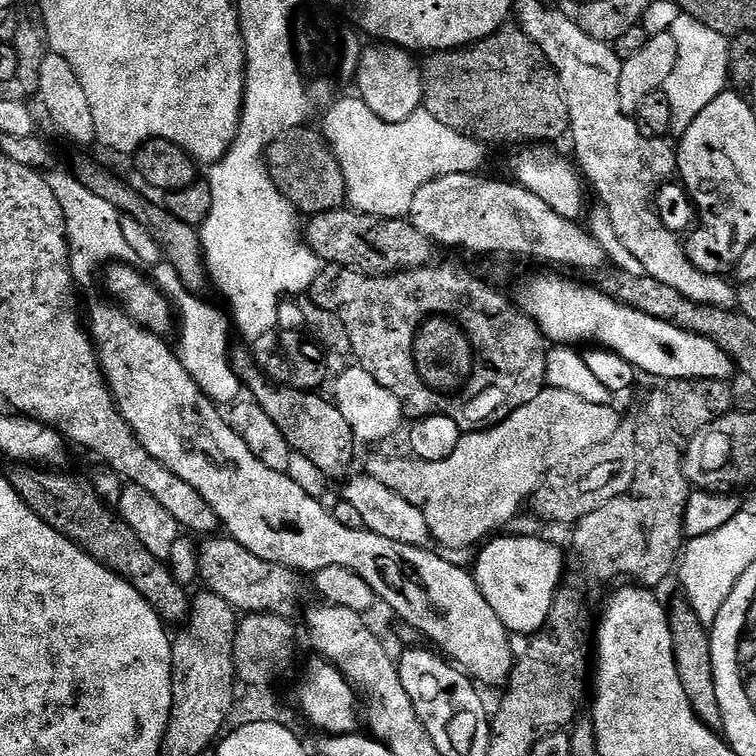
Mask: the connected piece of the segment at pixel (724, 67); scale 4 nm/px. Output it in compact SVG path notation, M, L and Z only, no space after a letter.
M681 15L674 22L671 31L676 43L676 61L668 77L664 79L662 89L664 97L670 102L672 111L671 131L683 134L710 102L728 87L728 41L729 37L710 30L710 26L702 26L694 18Z

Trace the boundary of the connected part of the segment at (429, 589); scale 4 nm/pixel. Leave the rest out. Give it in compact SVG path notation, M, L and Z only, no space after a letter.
M115 303L96 304L92 313L87 313L86 324L90 329L96 355L100 357L100 369L104 372L104 380L112 391L116 401L116 409L126 418L132 428L136 440L146 446L146 450L166 470L178 474L182 482L190 482L202 498L214 510L217 521L223 531L237 540L250 554L258 554L258 558L266 558L266 562L281 564L287 568L295 568L301 574L311 574L318 570L326 570L326 566L346 566L346 570L354 570L358 578L366 578L366 586L374 590L377 601L385 604L392 612L397 612L409 628L416 629L425 641L433 640L450 659L461 664L470 675L484 684L507 685L508 675L512 673L514 652L508 639L510 633L505 628L498 614L490 610L490 602L482 598L482 590L476 584L476 577L467 567L448 560L447 555L431 552L431 547L408 545L390 541L367 528L350 530L332 517L321 501L293 482L287 472L270 470L254 454L250 454L250 446L230 430L227 419L221 409L194 382L192 375L182 366L179 355L168 349L168 340L141 328L134 323L123 308Z

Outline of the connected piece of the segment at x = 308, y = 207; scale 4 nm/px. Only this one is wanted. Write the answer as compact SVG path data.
M312 126L291 128L278 134L278 138L270 142L266 163L274 186L294 205L297 213L311 218L323 212L335 212L337 208L345 207L348 191L342 166L328 141L317 129L315 132Z

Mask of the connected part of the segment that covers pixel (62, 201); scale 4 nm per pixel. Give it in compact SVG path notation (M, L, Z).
M49 171L46 179L50 190L54 190L54 198L58 198L58 206L64 215L64 235L68 237L68 257L73 281L80 286L90 283L95 278L96 271L98 276L105 262L135 261L134 250L130 250L130 242L126 242L122 235L120 212L114 210L110 202L96 197L91 190L86 190L86 186L82 186L82 182L78 182L71 171L56 171Z

